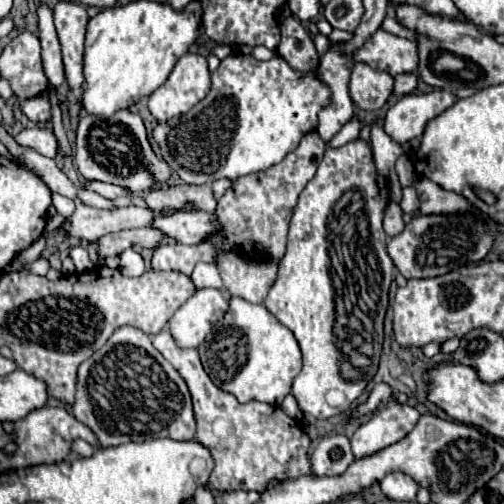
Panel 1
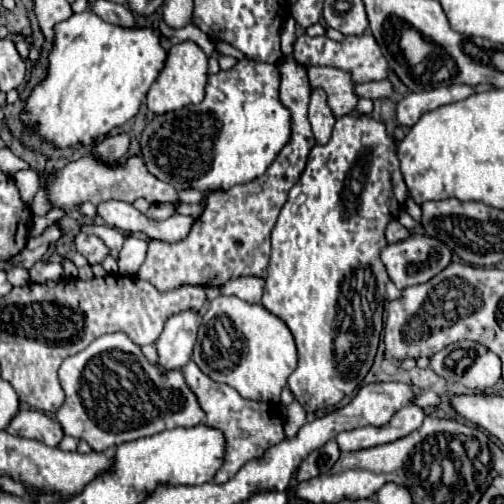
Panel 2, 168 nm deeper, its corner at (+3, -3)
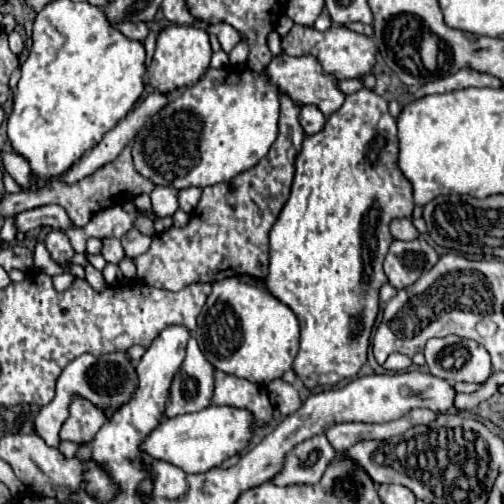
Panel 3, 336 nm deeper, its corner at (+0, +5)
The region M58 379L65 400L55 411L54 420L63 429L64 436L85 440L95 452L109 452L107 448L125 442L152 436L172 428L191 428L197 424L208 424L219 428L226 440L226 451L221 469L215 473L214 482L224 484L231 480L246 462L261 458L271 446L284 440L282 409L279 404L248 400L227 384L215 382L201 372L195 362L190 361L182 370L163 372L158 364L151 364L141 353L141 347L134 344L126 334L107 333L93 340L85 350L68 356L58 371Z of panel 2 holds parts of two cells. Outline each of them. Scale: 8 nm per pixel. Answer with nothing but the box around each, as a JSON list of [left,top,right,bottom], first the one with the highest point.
[[54,333,205,452],[182,362,284,484]]

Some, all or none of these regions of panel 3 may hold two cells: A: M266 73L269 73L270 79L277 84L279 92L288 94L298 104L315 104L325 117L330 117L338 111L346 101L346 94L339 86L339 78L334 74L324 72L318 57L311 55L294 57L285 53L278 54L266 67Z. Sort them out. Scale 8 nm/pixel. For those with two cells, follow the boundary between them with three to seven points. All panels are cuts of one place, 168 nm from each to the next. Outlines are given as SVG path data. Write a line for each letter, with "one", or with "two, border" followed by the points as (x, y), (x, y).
A: one

